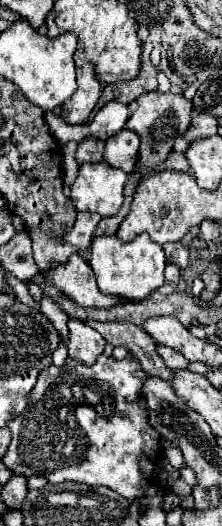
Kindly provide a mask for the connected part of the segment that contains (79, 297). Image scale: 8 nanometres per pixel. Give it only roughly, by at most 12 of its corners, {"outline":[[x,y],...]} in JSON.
{"outline":[[78,253],[42,275],[70,299],[104,309],[122,301],[98,289]]}

